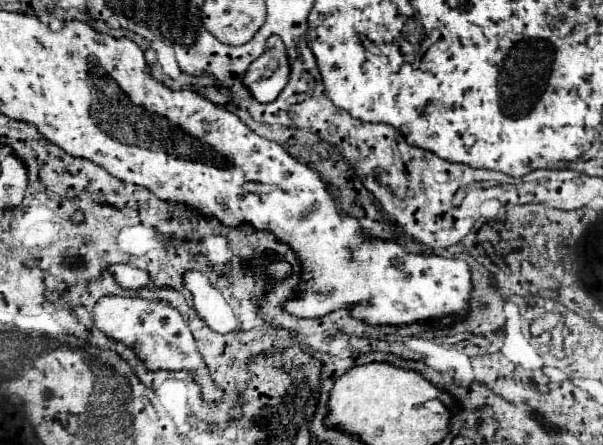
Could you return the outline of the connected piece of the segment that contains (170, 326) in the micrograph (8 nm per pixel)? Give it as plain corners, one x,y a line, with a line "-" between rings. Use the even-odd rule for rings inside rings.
102,297
94,307
94,323
104,335
128,345
148,371
186,371
200,385
202,399
206,403
216,403
220,397
224,397
224,389
214,383
208,365
198,353
186,321
166,301
148,301
140,297

